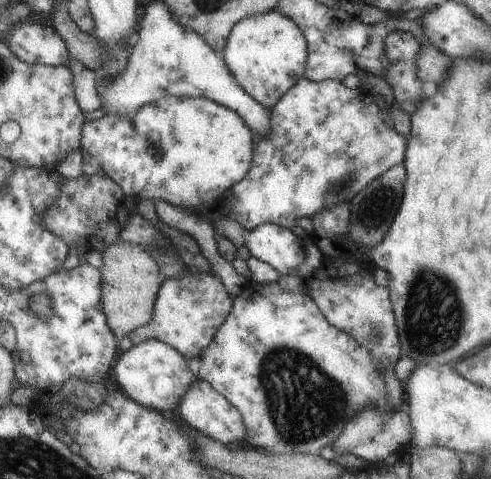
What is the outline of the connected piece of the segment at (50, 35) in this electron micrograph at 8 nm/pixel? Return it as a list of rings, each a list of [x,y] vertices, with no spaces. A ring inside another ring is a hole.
[[[24,19],[6,35],[10,50],[27,63],[66,65],[70,62],[66,43],[52,26]]]

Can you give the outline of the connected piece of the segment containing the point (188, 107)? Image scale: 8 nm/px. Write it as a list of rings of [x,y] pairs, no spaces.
[[[164,97],[144,105],[129,119],[104,115],[101,119],[83,122],[81,148],[94,156],[107,177],[110,177],[127,197],[163,200],[168,204],[197,209],[204,202],[212,202],[225,190],[240,182],[250,170],[254,156],[254,134],[244,119],[234,110],[204,97]]]

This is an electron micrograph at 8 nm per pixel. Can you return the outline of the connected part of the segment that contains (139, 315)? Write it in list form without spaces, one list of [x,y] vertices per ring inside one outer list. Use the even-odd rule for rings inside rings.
[[[118,240],[103,250],[103,264],[99,269],[101,307],[107,325],[120,340],[151,320],[154,301],[163,279],[162,272],[154,257],[142,245]]]

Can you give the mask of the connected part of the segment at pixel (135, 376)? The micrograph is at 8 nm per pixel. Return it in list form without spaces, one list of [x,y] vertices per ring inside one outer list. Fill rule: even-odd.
[[[158,339],[132,345],[127,352],[119,352],[112,374],[114,381],[128,398],[149,409],[174,415],[181,398],[198,378],[190,371],[186,358],[175,348]]]

